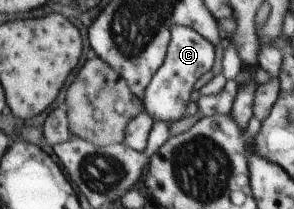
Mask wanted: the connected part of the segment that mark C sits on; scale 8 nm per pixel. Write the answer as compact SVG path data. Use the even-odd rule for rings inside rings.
M176 25L171 31L171 40L168 44L168 54L163 66L156 72L152 82L144 91L143 110L153 120L155 125L160 122L175 122L185 118L185 106L189 104L191 93L195 92L193 84L199 76L211 70L213 66L214 46L211 46L203 36L186 25Z

